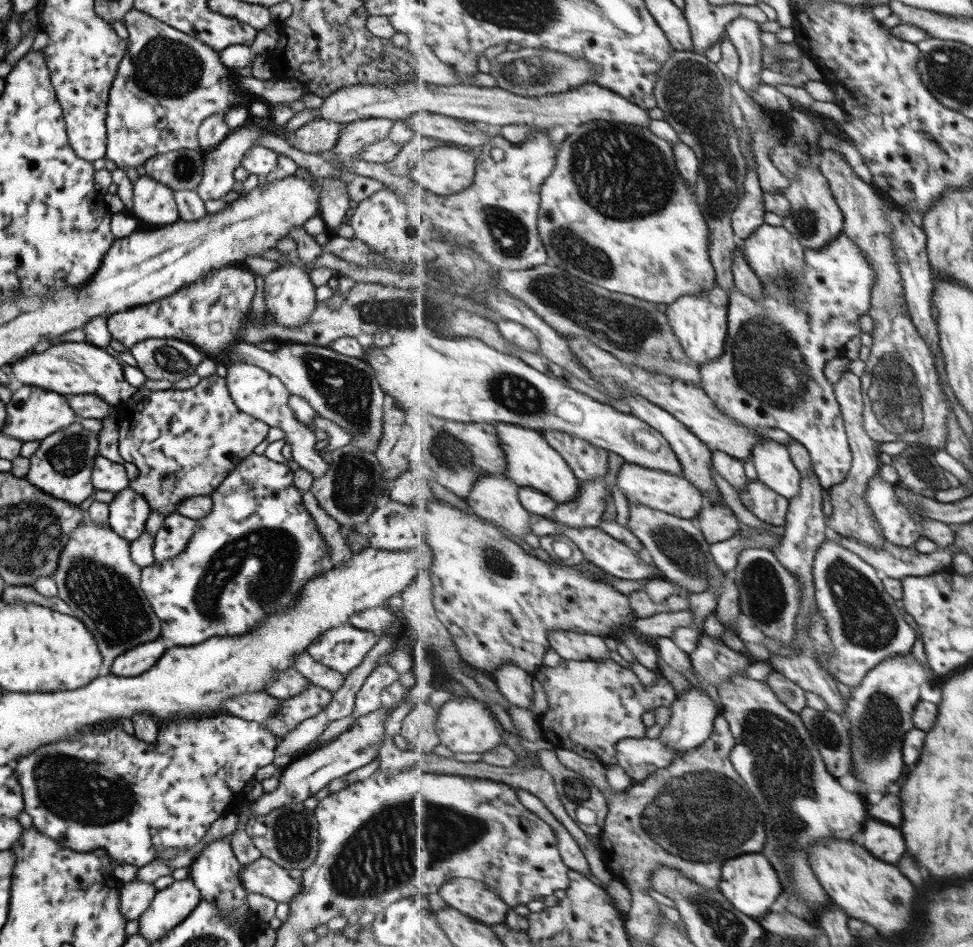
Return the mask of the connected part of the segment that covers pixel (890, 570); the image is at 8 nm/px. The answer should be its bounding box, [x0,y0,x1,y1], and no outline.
[831,533,954,580]

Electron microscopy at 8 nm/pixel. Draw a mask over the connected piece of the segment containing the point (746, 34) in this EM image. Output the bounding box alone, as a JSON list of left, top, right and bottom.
[726,16,764,95]

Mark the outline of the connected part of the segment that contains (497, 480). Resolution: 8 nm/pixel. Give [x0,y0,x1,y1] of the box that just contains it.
[467,472,533,539]

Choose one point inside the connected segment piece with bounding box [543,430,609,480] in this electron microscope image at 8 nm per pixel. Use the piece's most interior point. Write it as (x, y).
(588, 461)

